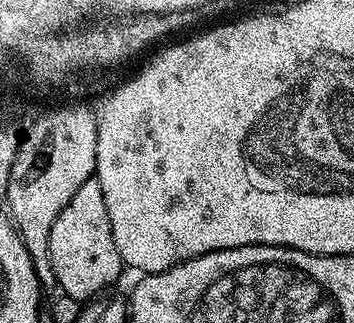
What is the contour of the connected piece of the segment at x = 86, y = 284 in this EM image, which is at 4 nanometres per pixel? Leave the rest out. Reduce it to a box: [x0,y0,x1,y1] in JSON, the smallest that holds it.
[51,179,123,303]

